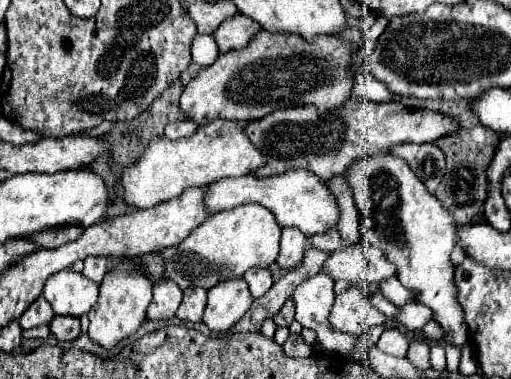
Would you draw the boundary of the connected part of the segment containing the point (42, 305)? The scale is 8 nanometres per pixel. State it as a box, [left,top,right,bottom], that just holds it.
[19,297,55,329]

